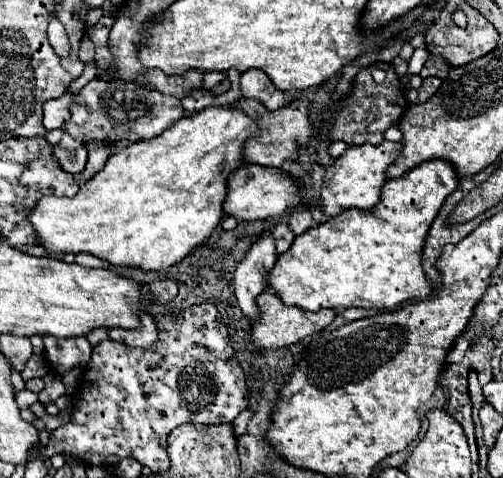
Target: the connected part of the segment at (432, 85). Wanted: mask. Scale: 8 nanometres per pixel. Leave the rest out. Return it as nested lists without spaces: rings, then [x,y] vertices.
[[[426,77],[422,81],[422,87],[418,89],[418,103],[428,101],[436,93],[436,89],[440,87],[440,83],[442,83],[442,79],[438,79],[438,77]]]

